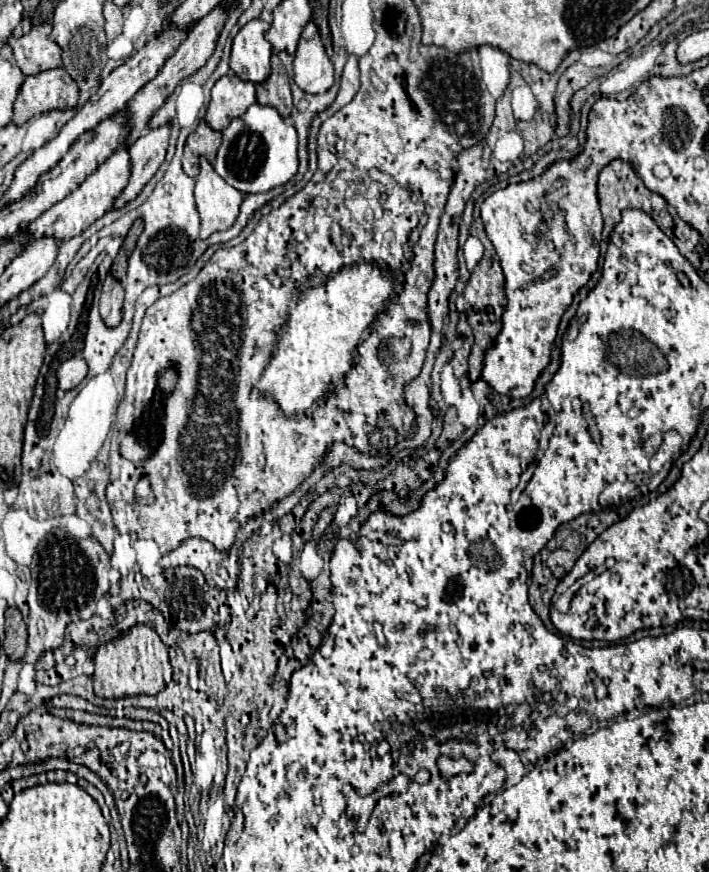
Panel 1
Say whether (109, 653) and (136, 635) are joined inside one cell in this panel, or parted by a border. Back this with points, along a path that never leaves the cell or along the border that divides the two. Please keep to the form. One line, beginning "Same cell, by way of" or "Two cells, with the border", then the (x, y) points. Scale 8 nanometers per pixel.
Same cell, by way of (110, 653)

